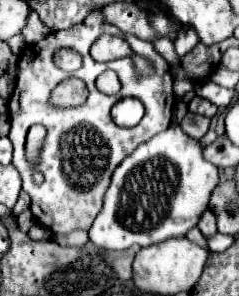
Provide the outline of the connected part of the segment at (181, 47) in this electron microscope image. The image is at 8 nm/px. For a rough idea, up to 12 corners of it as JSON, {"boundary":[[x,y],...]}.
{"boundary":[[181,27],[175,39],[179,57],[197,45],[197,35],[191,27]]}

